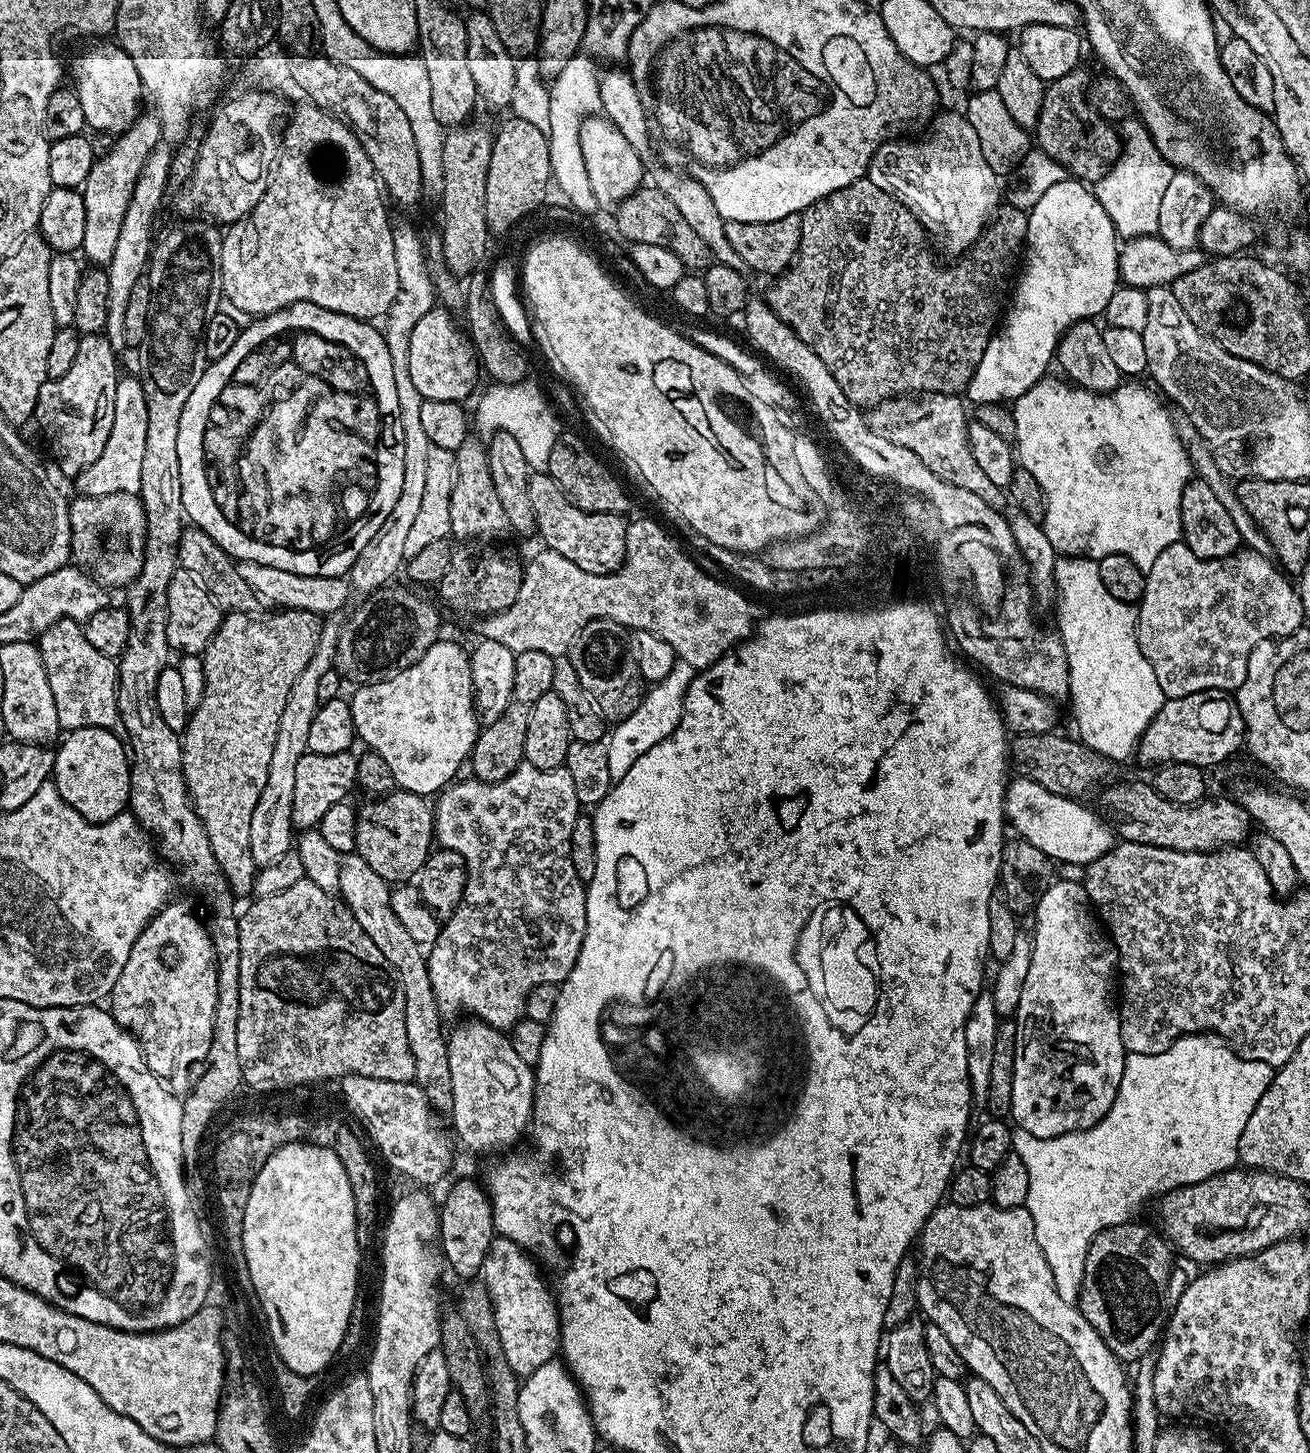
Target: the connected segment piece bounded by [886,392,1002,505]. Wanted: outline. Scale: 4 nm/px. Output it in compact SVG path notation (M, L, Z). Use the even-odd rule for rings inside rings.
M937 392L925 395L919 402L909 403L912 405L905 410L904 420L898 421L892 429L887 429L886 435L898 446L914 450L914 454L918 454L927 469L932 470L938 478L970 490L987 503L995 505L999 496L1002 496L1002 490L994 486L994 482L990 482L990 478L986 478L986 474L979 468L978 462L974 462L968 437L970 416L964 413L963 403L965 401L959 395L946 396Z

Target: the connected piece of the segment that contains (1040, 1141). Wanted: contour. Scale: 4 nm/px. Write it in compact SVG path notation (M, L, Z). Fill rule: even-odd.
M1193 1034L1190 1036L1180 1036L1158 1054L1128 1054L1125 1058L1125 1070L1122 1074L1121 1085L1118 1086L1117 1097L1114 1104L1103 1118L1092 1128L1087 1128L1084 1132L1071 1132L1062 1134L1058 1138L1034 1138L1021 1128L1012 1128L1012 1151L1026 1162L1030 1170L1030 1194L1026 1205L1030 1218L1034 1218L1034 1234L1038 1234L1038 1246L1042 1246L1042 1254L1046 1254L1046 1262L1050 1266L1052 1275L1052 1285L1058 1290L1062 1297L1062 1302L1075 1305L1080 1299L1080 1283L1084 1277L1084 1267L1088 1257L1088 1247L1102 1229L1109 1228L1115 1224L1123 1224L1133 1219L1132 1211L1139 1204L1144 1204L1148 1199L1159 1198L1166 1192L1172 1192L1175 1188L1190 1186L1202 1182L1219 1172L1227 1172L1228 1169L1237 1167L1240 1155L1238 1154L1238 1142L1242 1138L1242 1130L1246 1130L1246 1122L1250 1120L1250 1114L1258 1106L1262 1094L1270 1086L1274 1075L1273 1065L1257 1060L1244 1060L1237 1052L1220 1036L1215 1034Z

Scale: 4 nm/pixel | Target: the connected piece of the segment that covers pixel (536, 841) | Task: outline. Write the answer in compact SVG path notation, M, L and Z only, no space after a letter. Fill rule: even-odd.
M521 762L502 782L487 784L475 778L460 778L439 793L434 804L435 839L441 849L460 854L467 871L459 906L454 910L453 916L441 927L440 936L429 947L432 949L427 949L426 952L430 986L434 988L434 998L441 1013L448 1014L448 1012L458 1011L459 1008L465 1008L466 1011L472 1012L468 1014L492 1025L493 1028L508 1030L519 1020L525 1019L526 998L530 990L534 990L534 986L539 984L559 986L568 977L570 970L574 970L574 962L582 950L582 942L586 934L586 902L588 901L585 881L580 880L578 874L574 874L574 862L570 858L570 838L574 834L576 820L581 814L582 806L578 802L578 794L574 794L574 781L565 767L538 770L538 766Z

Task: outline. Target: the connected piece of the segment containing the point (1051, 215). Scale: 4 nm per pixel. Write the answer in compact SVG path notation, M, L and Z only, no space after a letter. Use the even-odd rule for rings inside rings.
M1075 178L1054 182L1054 186L1050 186L1050 190L1046 190L1046 194L1042 194L1042 198L1038 198L1038 202L1028 212L1026 259L1022 264L1024 277L1020 285L1019 280L1015 285L1010 307L992 341L986 346L986 354L982 354L978 370L974 370L974 378L968 384L967 399L972 399L976 406L1014 402L1039 380L1045 379L1047 372L1044 371L1053 367L1056 347L1064 331L1071 324L1079 320L1092 320L1106 310L1110 294L1114 294L1121 283L1119 256L1116 228L1110 222L1110 214L1102 210L1095 191L1087 183Z

